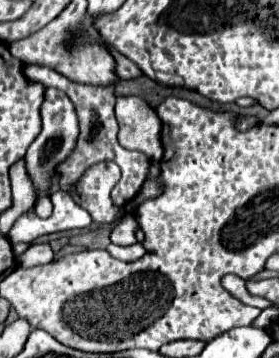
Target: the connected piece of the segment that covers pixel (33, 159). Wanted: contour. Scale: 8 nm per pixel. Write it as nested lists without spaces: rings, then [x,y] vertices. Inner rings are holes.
[[[46,89],[44,93],[44,103],[42,103],[42,131],[40,135],[34,139],[34,143],[28,147],[28,153],[24,157],[26,161],[26,171],[28,177],[32,181],[34,193],[36,193],[36,201],[34,201],[34,213],[38,217],[48,217],[52,213],[52,203],[50,203],[50,187],[52,187],[52,179],[56,177],[56,169],[60,163],[64,163],[76,149],[76,141],[78,141],[78,115],[74,111],[72,101],[68,99],[68,95],[64,95],[58,89]]]

